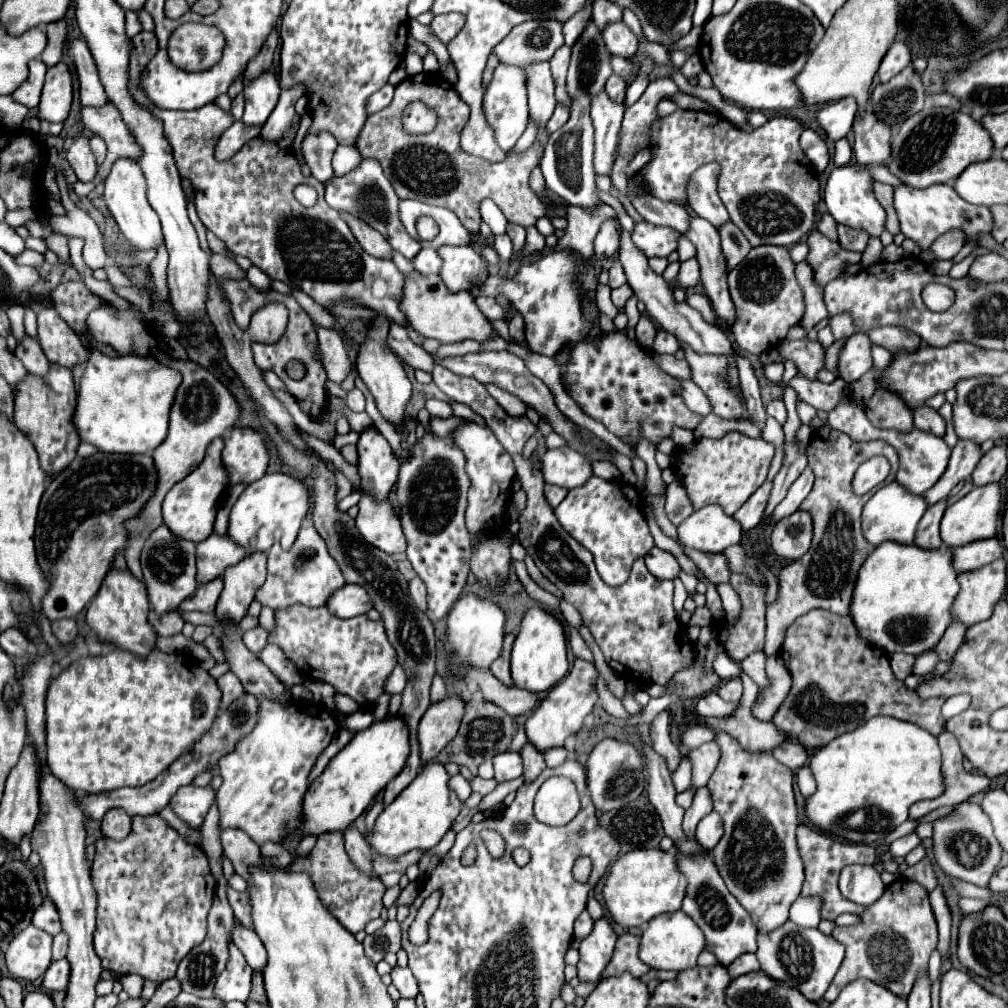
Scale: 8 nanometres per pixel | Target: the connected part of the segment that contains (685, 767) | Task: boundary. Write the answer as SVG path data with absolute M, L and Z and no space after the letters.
M687 756L681 758L681 764L675 772L675 780L679 780L679 782L689 782L691 780L691 760Z

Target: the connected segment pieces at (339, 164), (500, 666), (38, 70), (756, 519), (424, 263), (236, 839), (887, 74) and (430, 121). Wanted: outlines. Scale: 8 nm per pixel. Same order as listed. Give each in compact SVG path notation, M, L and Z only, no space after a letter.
M339 146L333 156L333 170L335 174L347 174L347 170L353 170L361 164L359 150L355 146Z
M513 634L505 636L503 652L501 652L501 656L491 664L491 672L493 672L503 684L513 684L511 674L509 674L509 656L511 656L511 644L513 644L513 640L515 640Z
M31 60L29 64L29 78L11 94L19 104L27 108L35 108L41 100L41 90L45 84L47 66L41 60Z
M765 482L745 504L743 508L739 508L733 518L741 524L743 532L759 526L763 522L763 516L765 516L765 506L767 506L767 500L769 500L769 494L771 494L771 484Z
M423 248L415 258L413 258L415 270L421 274L437 274L441 268L441 260L439 254L431 248Z
M221 828L223 854L233 862L235 872L247 880L247 864L259 860L259 846L239 828Z
M893 42L891 48L887 50L883 62L881 62L881 68L877 72L879 80L881 82L889 82L893 76L897 76L907 64L911 62L911 52L907 48L905 42Z
M411 102L405 112L403 112L403 130L407 134L429 134L431 130L435 130L437 124L437 114L433 108L429 108L423 102Z

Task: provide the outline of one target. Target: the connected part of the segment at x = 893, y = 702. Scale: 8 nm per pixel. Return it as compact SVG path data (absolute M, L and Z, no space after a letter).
M819 608L799 616L785 632L779 658L789 670L793 686L771 718L771 724L785 732L787 738L797 738L807 752L823 748L833 738L863 726L873 716L893 716L917 724L935 738L945 732L947 720L941 716L945 698L921 700L897 680L889 664L889 654L867 644L847 616L835 616Z

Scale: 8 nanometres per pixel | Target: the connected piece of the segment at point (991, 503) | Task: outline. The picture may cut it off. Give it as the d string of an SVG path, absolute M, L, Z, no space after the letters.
M991 482L985 486L975 486L965 498L959 502L951 504L947 512L943 514L943 524L941 524L941 536L943 544L949 548L957 548L963 544L969 544L971 540L979 538L991 538L997 534L997 522L1005 506L1005 490L999 482Z

